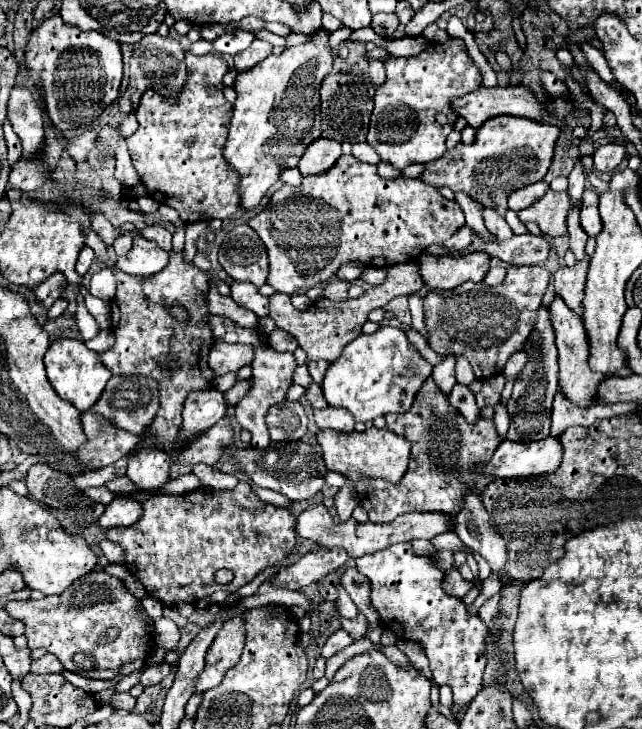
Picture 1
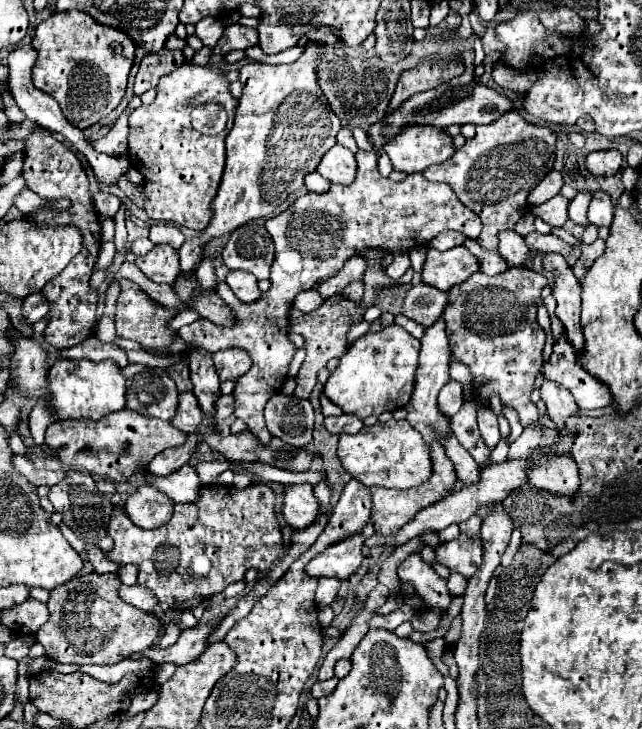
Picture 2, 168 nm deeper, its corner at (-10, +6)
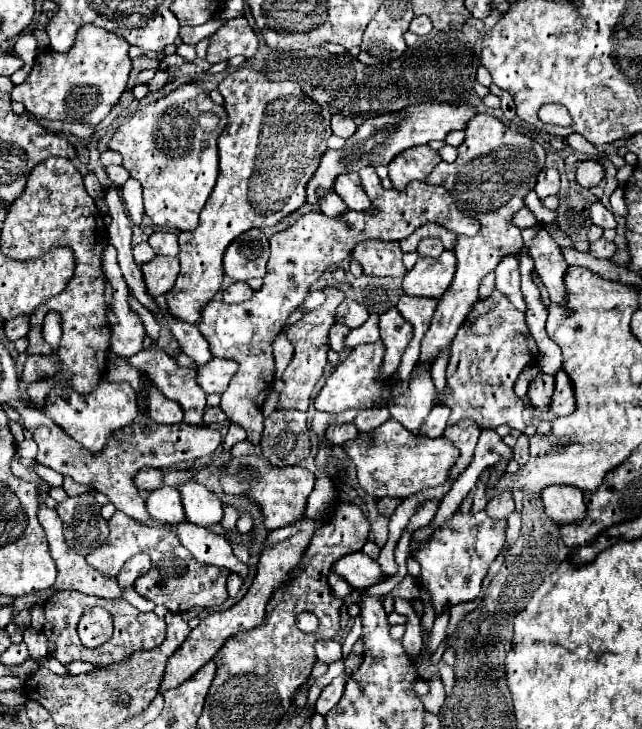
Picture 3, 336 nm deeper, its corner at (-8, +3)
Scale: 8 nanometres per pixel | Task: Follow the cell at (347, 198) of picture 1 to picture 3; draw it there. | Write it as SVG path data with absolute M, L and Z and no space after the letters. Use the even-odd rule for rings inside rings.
M362 167L358 172L364 183L364 191L372 201L376 213L358 213L348 209L342 217L326 217L322 211L308 211L288 229L270 237L268 273L260 291L252 299L228 305L224 301L210 301L198 321L198 329L210 345L214 357L226 357L238 361L238 371L232 377L228 389L222 393L220 407L226 417L246 429L246 439L252 445L260 445L262 439L262 403L272 391L274 383L274 355L272 341L284 329L288 315L298 309L310 285L318 281L330 267L338 267L360 241L402 241L426 223L438 223L456 235L476 235L480 223L458 211L448 189L440 185L428 185L426 181L412 181L404 191L384 189L374 167Z

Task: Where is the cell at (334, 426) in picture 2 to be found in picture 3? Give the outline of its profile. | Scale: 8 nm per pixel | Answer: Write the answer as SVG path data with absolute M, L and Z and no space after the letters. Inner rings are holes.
M344 423L344 425L330 425L326 429L326 439L332 445L344 445L350 439L356 439L358 429L354 427L354 423Z

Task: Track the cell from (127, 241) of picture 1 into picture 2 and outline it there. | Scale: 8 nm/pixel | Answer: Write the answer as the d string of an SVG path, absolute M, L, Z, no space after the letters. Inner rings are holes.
M138 238L138 240L134 240L134 244L132 244L132 254L142 256L142 254L150 252L152 248L154 248L154 242L152 242L150 238Z

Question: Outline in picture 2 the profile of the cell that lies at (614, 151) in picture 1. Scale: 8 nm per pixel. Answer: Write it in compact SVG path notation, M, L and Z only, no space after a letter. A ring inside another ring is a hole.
M616 150L590 152L584 162L586 170L594 176L614 176L622 168L622 154Z

